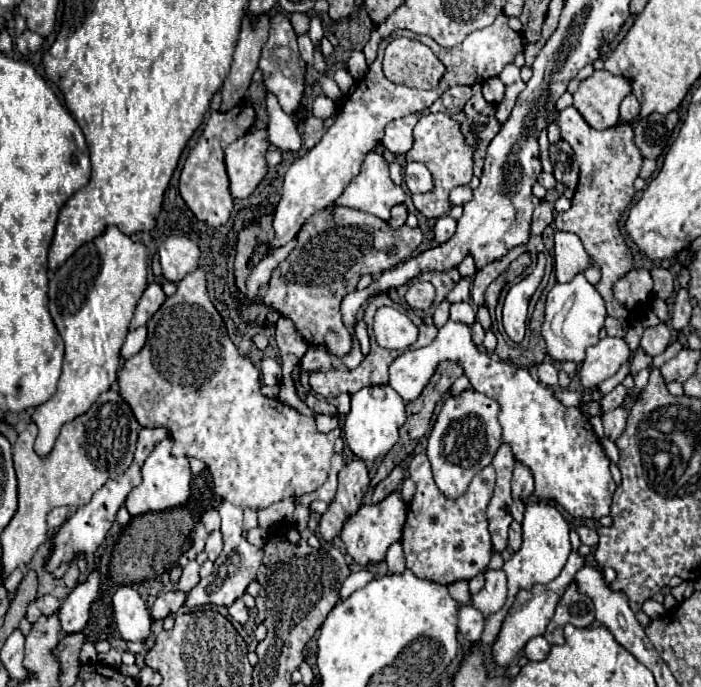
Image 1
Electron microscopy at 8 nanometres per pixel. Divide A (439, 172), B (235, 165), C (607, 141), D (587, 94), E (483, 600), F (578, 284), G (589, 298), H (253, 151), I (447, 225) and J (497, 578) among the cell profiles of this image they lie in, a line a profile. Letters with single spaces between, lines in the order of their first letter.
A
B H
C
D
E J
F G
I

